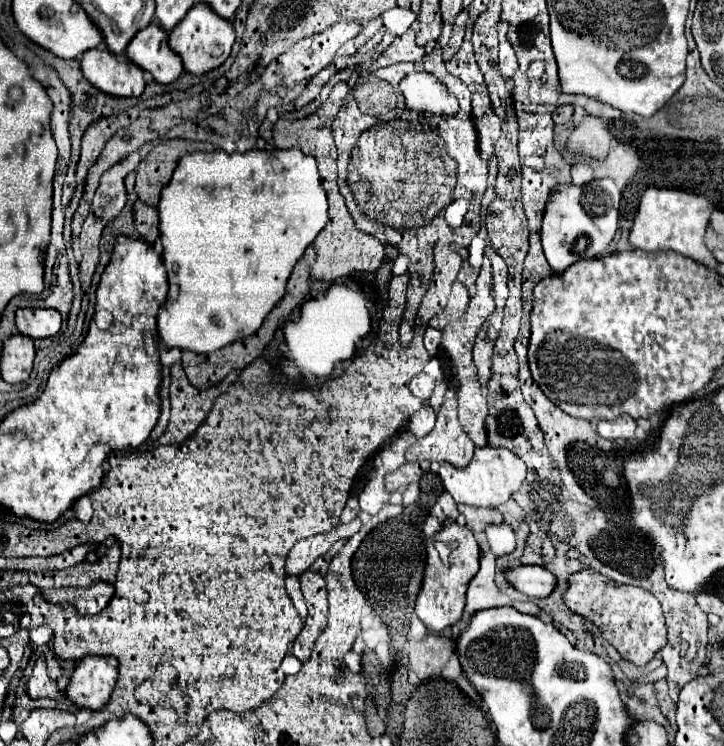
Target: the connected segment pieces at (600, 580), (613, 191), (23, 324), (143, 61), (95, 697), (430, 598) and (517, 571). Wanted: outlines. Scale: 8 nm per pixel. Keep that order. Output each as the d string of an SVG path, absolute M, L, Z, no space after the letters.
M584 568L570 576L570 588L564 596L566 606L582 614L586 620L594 622L604 638L624 656L624 660L644 666L654 658L654 654L666 644L666 626L664 614L658 600L644 588L616 584L604 574L598 574L590 568Z
M610 178L594 180L584 186L562 184L550 198L542 222L542 248L552 270L560 274L578 260L600 256L618 230L618 206L620 190Z
M20 308L16 312L18 332L34 340L54 336L60 330L60 324L60 312L52 308Z
M148 24L148 28L132 38L126 48L126 58L142 70L148 70L160 84L170 84L184 72L182 58L168 44L168 32L158 28L158 24Z
M84 656L74 668L66 694L80 708L100 710L110 698L116 678L118 660L114 656Z
M446 520L441 530L434 536L426 538L424 576L450 576L450 580L424 578L422 590L416 598L416 614L430 632L440 632L448 626L454 626L460 620L466 602L468 584L478 572L478 560L480 560L480 548L478 542L474 540L474 534L466 526L454 520Z
M518 566L506 572L508 582L530 598L548 598L556 588L556 576L544 566Z

